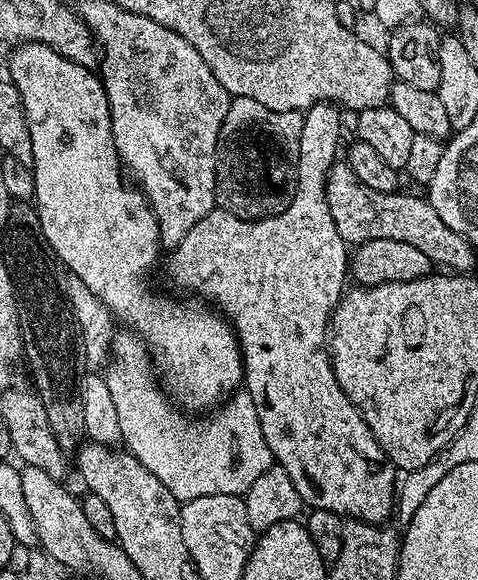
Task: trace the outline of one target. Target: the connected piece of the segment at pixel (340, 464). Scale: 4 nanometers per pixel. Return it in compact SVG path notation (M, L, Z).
M319 101L317 105L311 105L308 109L303 110L304 122L302 123L302 139L300 140L298 171L296 172L296 190L292 201L283 211L273 217L261 217L259 221L247 221L225 209L219 207L212 209L202 219L198 219L198 223L194 223L194 227L190 227L186 239L182 239L182 243L171 250L169 257L172 258L168 261L168 277L178 288L188 292L185 294L195 295L218 307L219 312L230 322L236 339L240 342L240 356L244 358L243 384L247 388L250 399L254 399L254 411L258 411L258 423L262 423L262 435L266 435L266 443L270 447L275 464L281 465L286 471L286 475L290 475L290 479L294 479L294 487L298 487L301 502L312 509L334 511L345 519L384 523L394 513L394 502L398 496L398 470L388 460L388 456L384 454L382 447L374 439L370 427L364 422L362 415L354 407L354 403L350 403L346 391L342 391L342 387L338 387L338 379L332 370L330 356L332 313L346 292L344 280L347 282L350 277L350 246L342 239L342 235L338 235L338 227L334 227L334 217L330 215L330 207L326 199L328 173L338 161L336 148L340 145L339 112L341 113L341 110L335 104L327 101Z

